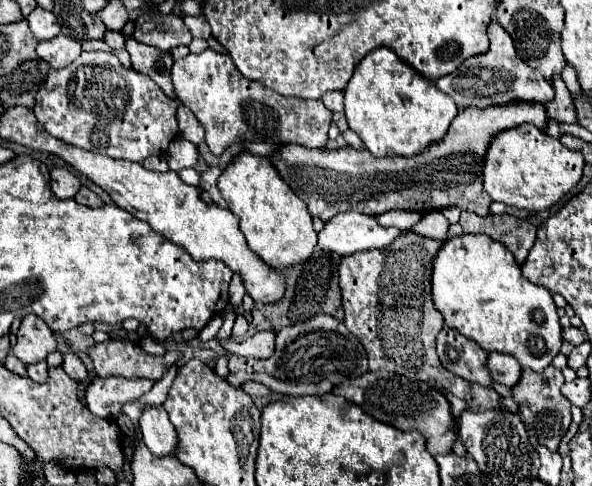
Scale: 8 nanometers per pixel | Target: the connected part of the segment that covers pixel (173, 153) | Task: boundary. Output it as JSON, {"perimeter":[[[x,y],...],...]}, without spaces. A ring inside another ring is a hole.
{"perimeter":[[[178,136],[176,142],[172,142],[172,146],[168,148],[166,160],[168,160],[170,170],[176,170],[176,172],[182,168],[192,168],[198,160],[198,150],[192,142]]]}

